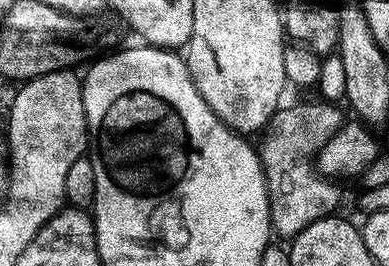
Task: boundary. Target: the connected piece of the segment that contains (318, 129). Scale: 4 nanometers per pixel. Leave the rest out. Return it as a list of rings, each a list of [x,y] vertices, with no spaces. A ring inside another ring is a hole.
[[[324,99],[318,105],[289,105],[278,108],[260,134],[259,156],[269,188],[269,220],[274,234],[286,239],[299,236],[311,223],[334,216],[341,201],[336,180],[317,171],[317,153],[339,131],[343,116],[336,104]]]

